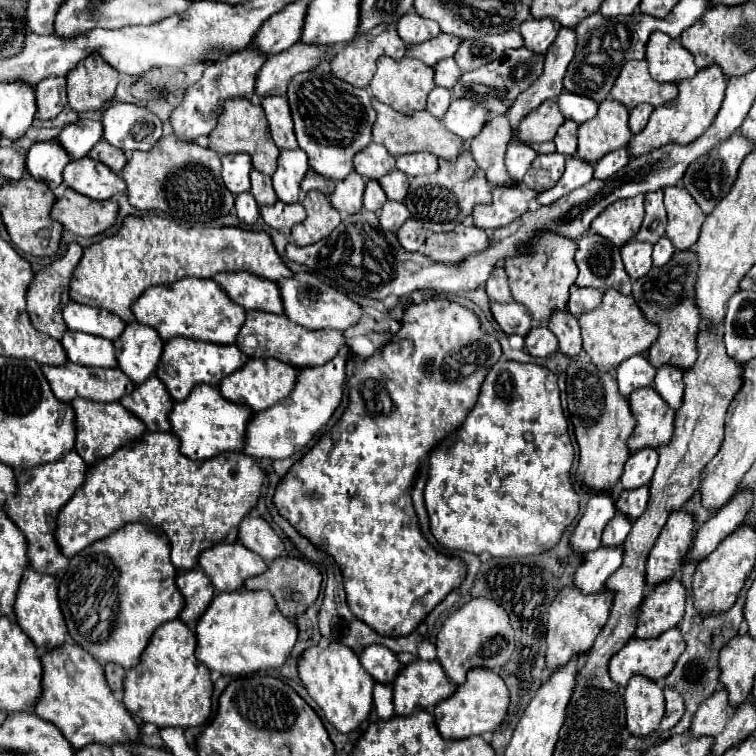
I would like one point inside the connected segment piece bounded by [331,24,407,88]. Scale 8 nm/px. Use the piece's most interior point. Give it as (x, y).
(355, 63)

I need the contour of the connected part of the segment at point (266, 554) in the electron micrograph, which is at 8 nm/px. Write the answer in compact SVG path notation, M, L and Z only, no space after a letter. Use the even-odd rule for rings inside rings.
M249 514L247 518L243 518L237 538L245 548L259 554L267 564L285 554L285 546L281 538L261 516Z

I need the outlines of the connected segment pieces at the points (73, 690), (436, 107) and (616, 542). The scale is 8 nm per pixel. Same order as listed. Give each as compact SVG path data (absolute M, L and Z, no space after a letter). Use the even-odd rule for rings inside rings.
M65 642L41 656L43 680L41 700L35 704L35 716L55 724L61 734L71 742L73 748L83 748L87 744L129 744L139 742L139 726L133 722L131 714L125 710L123 702L113 696L107 688L103 666L87 654L81 646Z
M437 86L427 98L427 112L431 112L435 118L443 118L449 104L451 104L451 92Z
M619 514L615 516L603 530L603 536L601 536L601 546L621 546L623 540L627 538L631 530L631 522L627 516Z

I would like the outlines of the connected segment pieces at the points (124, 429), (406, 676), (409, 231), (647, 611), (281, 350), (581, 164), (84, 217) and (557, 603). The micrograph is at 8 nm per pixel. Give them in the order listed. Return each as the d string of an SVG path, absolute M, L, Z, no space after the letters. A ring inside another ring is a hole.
M77 398L77 400L71 402L71 406L73 406L73 412L75 412L75 424L77 424L75 426L77 428L75 450L87 464L89 462L93 464L99 458L105 458L105 456L113 454L119 446L139 438L145 432L143 422L117 402L115 404L101 404L101 402L91 402L91 400Z
M411 660L399 670L393 686L395 714L407 716L417 710L433 712L433 708L455 692L455 686L445 678L439 662Z
M409 218L399 230L397 230L397 238L401 242L401 246L407 252L419 252L425 244L427 238L427 230L423 228L421 222L415 222L413 218Z
M673 578L653 588L639 606L639 620L635 628L637 638L657 638L659 634L675 628L685 612L687 590Z
M247 310L247 318L243 322L243 330L239 330L239 338L235 344L241 344L241 350L251 358L277 358L281 362L291 364L293 368L301 370L307 366L323 366L331 358L337 356L337 352L345 346L345 338L339 330L307 330L285 316L267 314L261 310ZM255 338L255 346L251 346L247 340Z
M567 158L567 168L565 168L565 174L561 176L561 180L551 190L539 192L537 202L541 206L549 206L551 202L559 200L561 196L569 194L571 190L575 190L579 186L585 186L591 180L593 180L593 164L589 164L581 158Z
M65 190L65 194L55 200L51 218L61 222L65 230L91 238L115 224L117 204L113 200L95 202L83 194L75 194L75 190Z
M563 588L559 596L549 606L549 622L547 622L547 650L545 650L545 666L553 674L559 666L565 666L573 656L585 654L591 650L599 630L609 618L609 610L613 604L613 594L607 590L601 590L597 594L581 594L579 590Z

